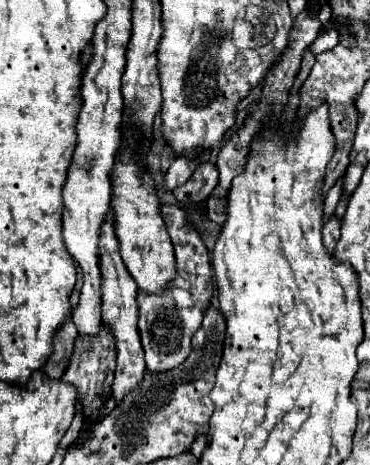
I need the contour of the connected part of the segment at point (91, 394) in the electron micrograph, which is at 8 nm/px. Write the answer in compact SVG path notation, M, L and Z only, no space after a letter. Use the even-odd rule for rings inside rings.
M107 324L99 326L99 332L95 336L85 336L85 334L77 334L75 338L75 348L73 354L69 358L69 366L65 370L65 374L61 376L63 382L71 382L77 386L79 390L79 398L83 402L83 416L85 420L99 418L99 408L103 406L101 394L111 394L109 386L113 380L113 364L115 364L115 348L113 348L113 332L109 332Z

